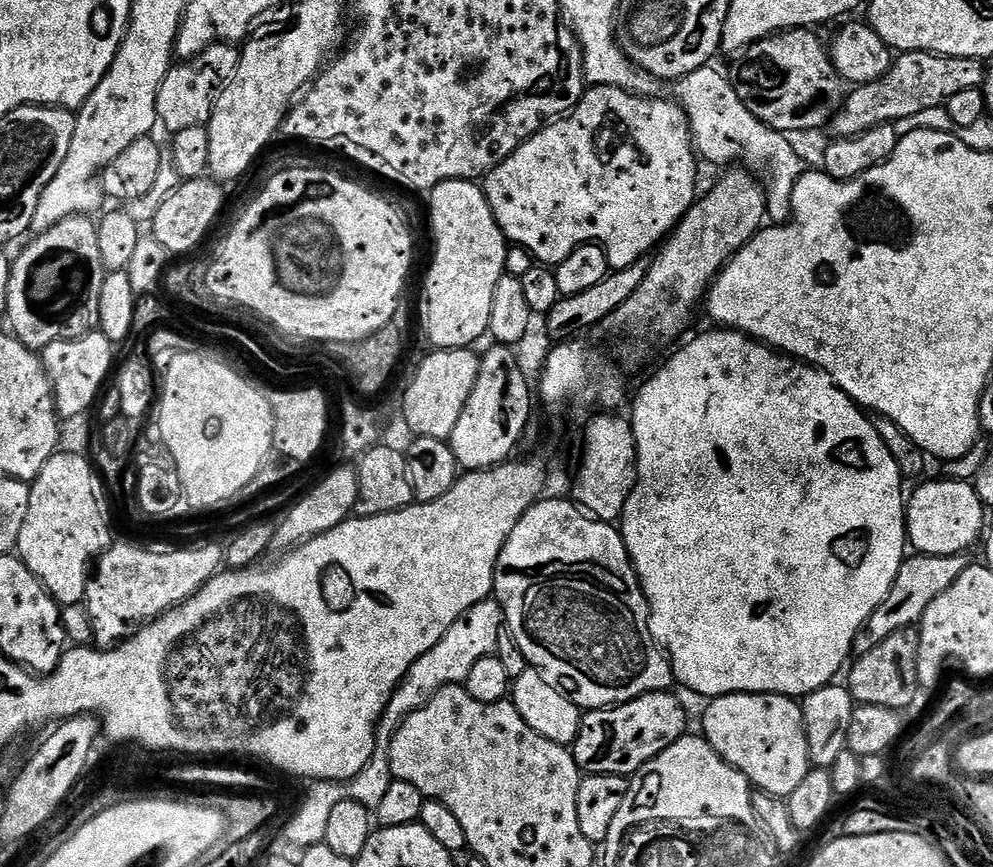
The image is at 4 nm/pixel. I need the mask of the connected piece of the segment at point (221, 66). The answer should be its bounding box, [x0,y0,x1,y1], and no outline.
[156,44,241,134]

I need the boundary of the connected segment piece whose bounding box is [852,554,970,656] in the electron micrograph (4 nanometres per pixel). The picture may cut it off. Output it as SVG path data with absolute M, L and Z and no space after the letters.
M964 554L959 556L909 555L898 570L898 578L890 594L884 599L882 606L878 606L874 614L870 614L870 618L864 623L860 633L856 635L856 641L852 647L853 653L856 656L866 654L874 650L878 642L886 642L886 638L890 638L894 630L919 625L922 614L926 614L926 606L930 606L930 602L934 602L934 598L938 598L942 590L950 590L950 586L958 582L958 574L962 574L962 570L966 570L969 563L969 557Z

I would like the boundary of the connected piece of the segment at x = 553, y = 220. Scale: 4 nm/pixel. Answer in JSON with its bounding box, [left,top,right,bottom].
[482,86,698,270]

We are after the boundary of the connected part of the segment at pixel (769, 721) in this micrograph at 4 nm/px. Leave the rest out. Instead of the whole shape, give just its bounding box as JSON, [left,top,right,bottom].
[702,692,812,798]

